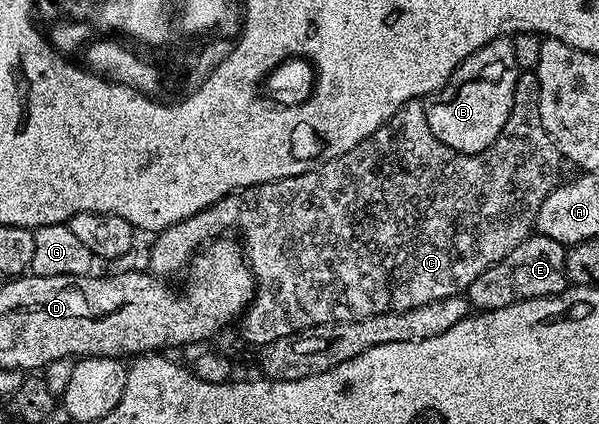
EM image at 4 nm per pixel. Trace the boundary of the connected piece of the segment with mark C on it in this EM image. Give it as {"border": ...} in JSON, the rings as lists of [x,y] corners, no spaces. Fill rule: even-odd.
{"border":[[[522,72],[514,84],[514,100],[512,111],[494,144],[477,154],[459,154],[452,150],[434,132],[430,132],[430,124],[426,124],[426,112],[423,101],[407,102],[390,120],[386,120],[370,136],[366,136],[350,152],[339,154],[337,158],[329,158],[303,170],[301,174],[295,174],[289,178],[280,178],[276,182],[265,182],[263,186],[245,186],[239,192],[233,192],[227,198],[220,198],[212,206],[207,206],[202,212],[182,220],[178,224],[170,224],[170,228],[159,231],[148,250],[147,269],[157,278],[171,279],[171,274],[176,274],[185,269],[192,261],[193,253],[201,246],[229,233],[228,230],[235,224],[238,229],[245,230],[248,235],[242,238],[246,247],[246,257],[251,265],[253,275],[262,280],[258,290],[258,304],[253,304],[244,311],[239,319],[238,327],[244,333],[244,338],[255,348],[262,348],[282,336],[299,334],[302,330],[310,330],[313,326],[331,326],[333,322],[353,322],[369,318],[375,314],[386,312],[402,312],[410,308],[418,308],[422,304],[437,302],[443,298],[454,298],[463,295],[498,260],[510,256],[522,240],[533,233],[536,225],[536,217],[542,208],[542,200],[550,196],[550,192],[562,178],[562,155],[557,146],[550,140],[546,128],[542,128],[542,116],[540,115],[540,85],[538,76],[534,72]]]}

